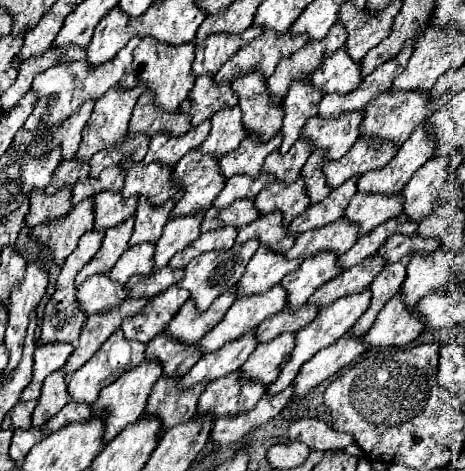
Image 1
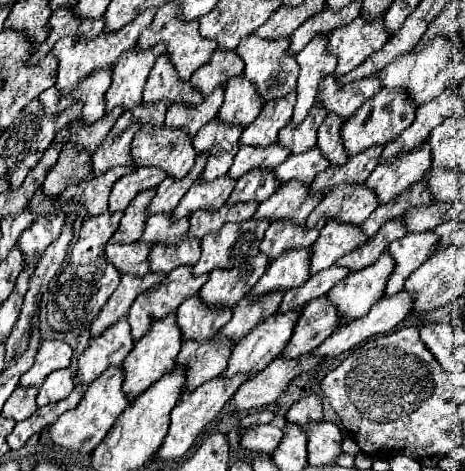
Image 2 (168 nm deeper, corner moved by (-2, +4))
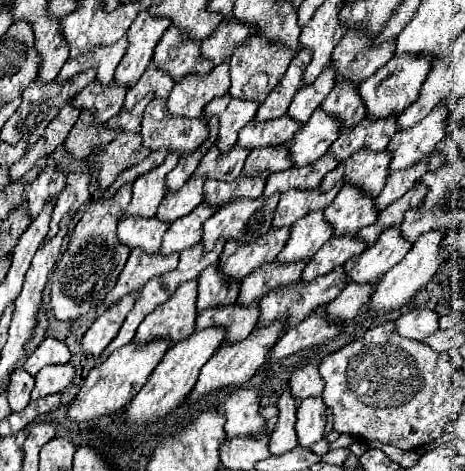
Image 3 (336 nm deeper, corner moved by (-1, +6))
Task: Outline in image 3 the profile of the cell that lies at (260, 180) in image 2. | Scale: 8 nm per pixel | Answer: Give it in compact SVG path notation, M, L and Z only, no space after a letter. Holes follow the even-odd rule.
M265 146L261 150L251 150L247 156L243 174L259 174L263 170L279 172L291 168L293 162L289 162L289 148L287 146Z

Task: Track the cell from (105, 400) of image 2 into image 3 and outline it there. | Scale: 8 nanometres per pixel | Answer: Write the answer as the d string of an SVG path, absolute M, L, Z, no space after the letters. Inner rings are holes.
M163 338L157 342L145 342L145 346L137 346L137 342L129 342L121 348L117 348L105 362L97 364L89 372L77 398L69 404L67 416L75 422L85 424L85 422L91 422L91 420L105 416L105 414L113 414L113 412L121 410L123 406L127 406L135 398L135 394L143 388L149 374L161 362L161 358L169 346L171 346L171 342L165 342L165 338Z

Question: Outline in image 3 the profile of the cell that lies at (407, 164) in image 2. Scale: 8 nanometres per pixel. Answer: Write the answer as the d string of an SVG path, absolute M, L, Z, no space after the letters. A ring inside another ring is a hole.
M441 102L437 110L431 110L425 120L417 122L409 130L399 130L391 142L389 142L389 152L393 156L389 170L405 170L431 154L435 150L437 142L445 136L445 126L449 120L449 106L447 102Z

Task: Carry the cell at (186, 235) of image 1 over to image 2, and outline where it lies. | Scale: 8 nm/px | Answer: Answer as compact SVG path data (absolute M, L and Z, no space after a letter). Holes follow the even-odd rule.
M222 176L222 178L216 178L212 182L200 182L196 180L194 186L184 194L184 198L180 200L178 208L172 212L172 218L178 222L182 218L188 218L192 216L194 212L198 210L216 210L218 206L222 206L230 192L234 190L234 180L228 178L228 176Z

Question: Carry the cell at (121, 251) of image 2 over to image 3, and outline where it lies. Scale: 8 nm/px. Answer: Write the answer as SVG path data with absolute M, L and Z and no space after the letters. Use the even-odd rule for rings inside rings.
M125 216L119 220L119 238L129 248L143 248L149 254L157 254L161 248L163 234L167 232L169 224L161 222L159 218L137 218Z

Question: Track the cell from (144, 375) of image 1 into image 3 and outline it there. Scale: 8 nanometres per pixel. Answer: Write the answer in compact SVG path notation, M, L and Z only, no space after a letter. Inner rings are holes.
M197 280L193 282L185 282L185 286L177 288L177 294L173 294L173 298L169 298L169 302L163 302L161 306L157 306L157 310L153 310L137 328L135 334L135 342L149 342L155 338L169 338L173 344L187 338L189 334L195 332L195 318L197 318L197 308L195 308L195 300L197 300Z

